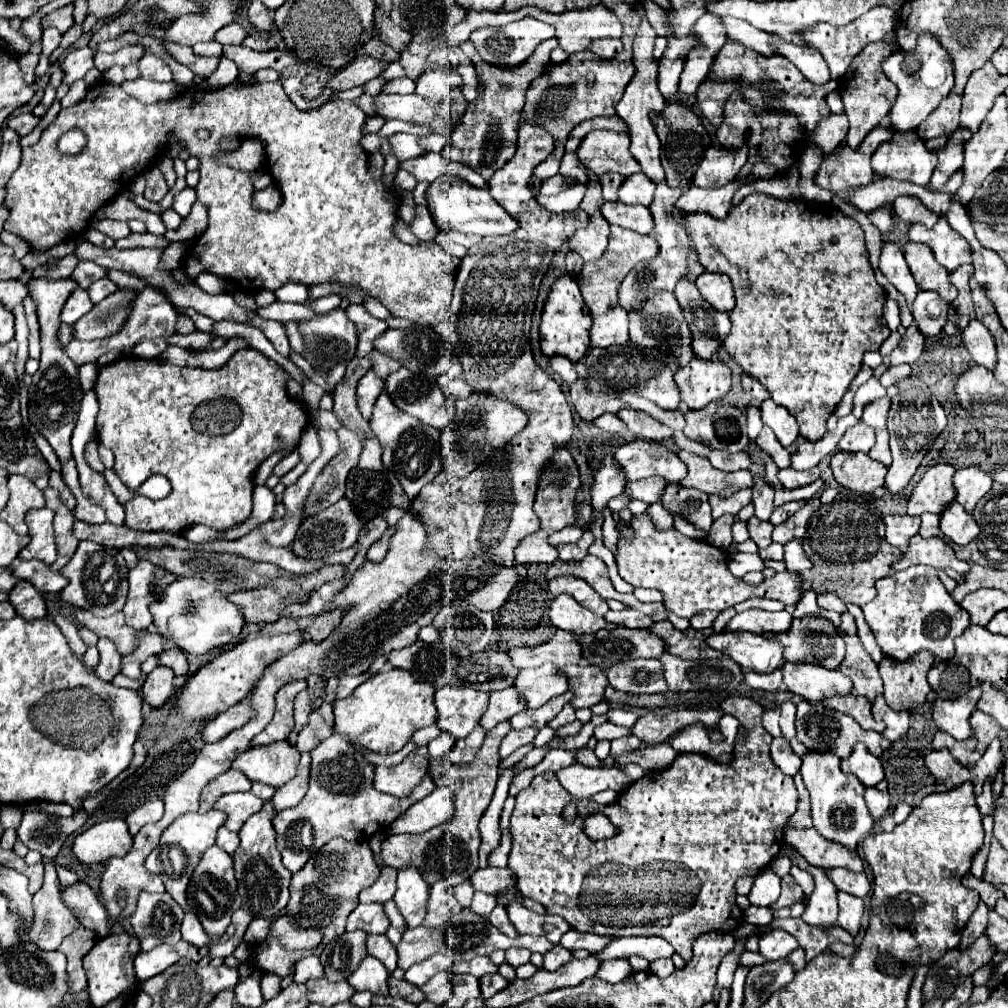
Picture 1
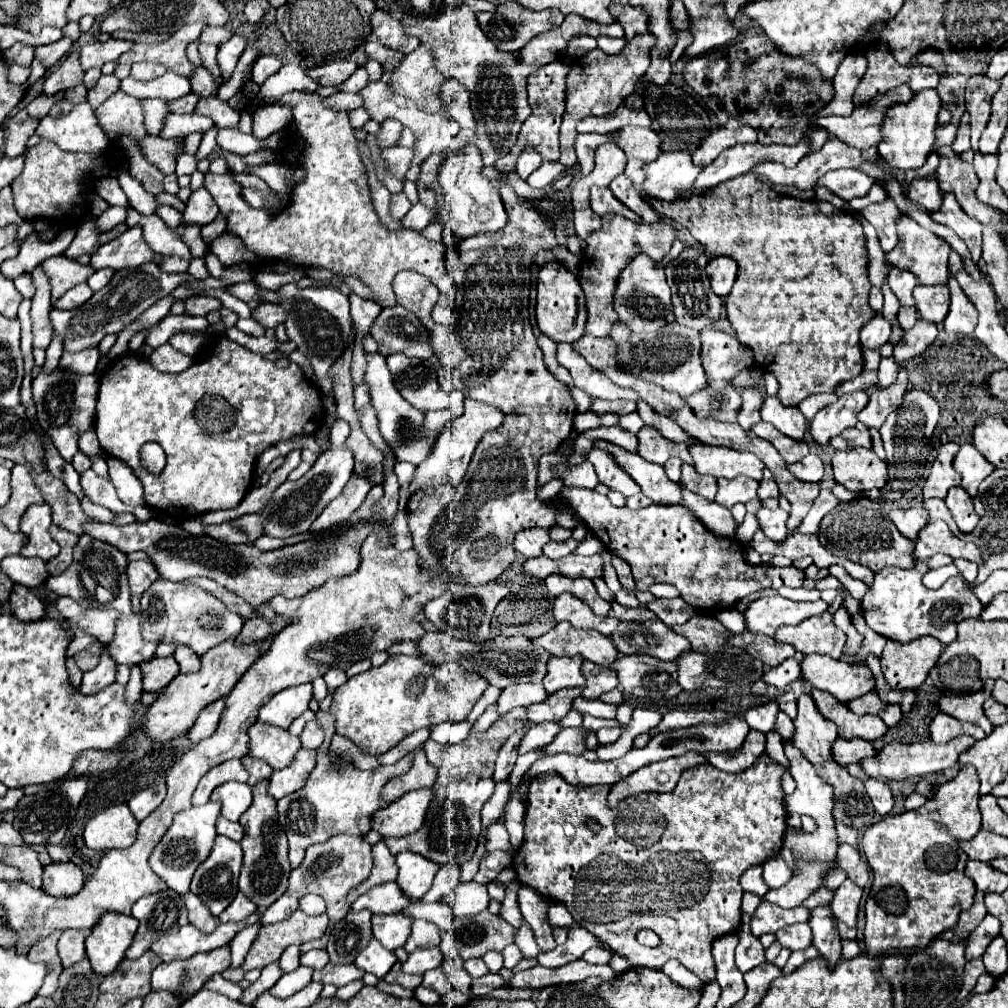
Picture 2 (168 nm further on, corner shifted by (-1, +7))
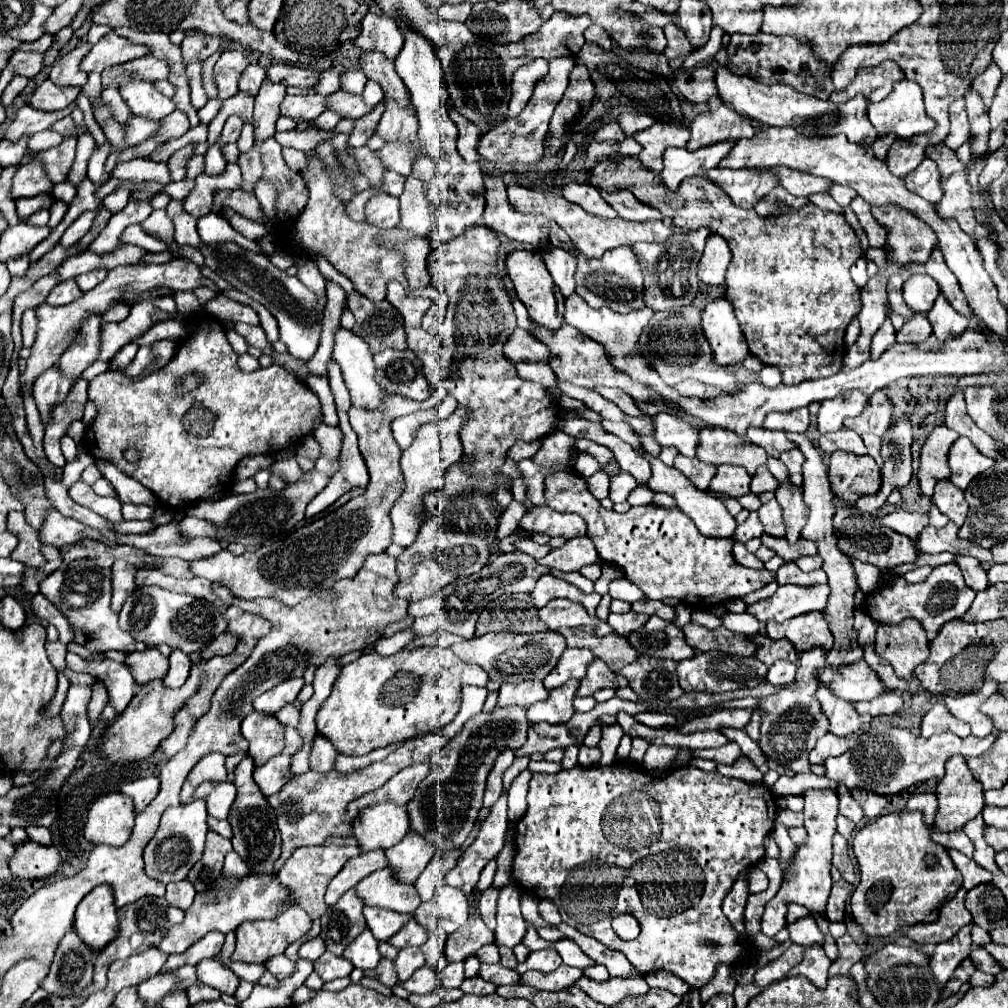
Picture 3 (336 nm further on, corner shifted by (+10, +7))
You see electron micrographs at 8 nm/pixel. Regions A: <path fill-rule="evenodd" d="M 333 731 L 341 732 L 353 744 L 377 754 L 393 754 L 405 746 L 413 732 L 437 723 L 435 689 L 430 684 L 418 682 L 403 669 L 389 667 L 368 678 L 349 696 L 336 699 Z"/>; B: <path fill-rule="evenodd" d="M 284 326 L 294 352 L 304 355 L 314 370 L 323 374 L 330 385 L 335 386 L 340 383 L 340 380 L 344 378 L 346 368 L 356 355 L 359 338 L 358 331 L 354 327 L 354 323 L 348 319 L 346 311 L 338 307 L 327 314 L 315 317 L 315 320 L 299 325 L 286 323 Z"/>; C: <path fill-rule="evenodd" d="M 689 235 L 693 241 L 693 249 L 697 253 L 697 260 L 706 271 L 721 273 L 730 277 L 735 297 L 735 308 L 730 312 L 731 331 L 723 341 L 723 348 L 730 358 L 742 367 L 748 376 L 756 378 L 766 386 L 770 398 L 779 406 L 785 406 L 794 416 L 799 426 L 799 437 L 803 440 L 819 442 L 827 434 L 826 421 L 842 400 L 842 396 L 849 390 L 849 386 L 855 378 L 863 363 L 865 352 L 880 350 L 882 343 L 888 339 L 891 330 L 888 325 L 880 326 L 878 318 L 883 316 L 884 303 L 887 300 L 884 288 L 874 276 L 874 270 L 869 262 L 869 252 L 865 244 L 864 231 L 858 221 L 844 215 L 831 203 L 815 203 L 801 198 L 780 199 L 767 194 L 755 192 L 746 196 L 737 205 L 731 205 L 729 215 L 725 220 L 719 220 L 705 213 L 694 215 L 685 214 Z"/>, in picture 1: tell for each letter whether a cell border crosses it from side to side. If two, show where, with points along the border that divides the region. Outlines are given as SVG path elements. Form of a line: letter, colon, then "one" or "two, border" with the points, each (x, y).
A: one
B: two, border (298, 325), (299, 334), (304, 341), (304, 355)
C: one

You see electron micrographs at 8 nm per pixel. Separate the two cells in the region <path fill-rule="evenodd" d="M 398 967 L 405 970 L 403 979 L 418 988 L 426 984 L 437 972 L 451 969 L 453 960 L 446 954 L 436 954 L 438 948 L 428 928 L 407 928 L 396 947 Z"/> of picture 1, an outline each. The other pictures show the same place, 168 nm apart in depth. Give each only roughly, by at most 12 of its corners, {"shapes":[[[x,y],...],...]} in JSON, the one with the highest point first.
{"shapes":[[[407,928],[396,947],[408,970],[438,952],[432,932]],[[446,954],[410,966],[403,979],[420,988],[437,972],[451,969]]]}

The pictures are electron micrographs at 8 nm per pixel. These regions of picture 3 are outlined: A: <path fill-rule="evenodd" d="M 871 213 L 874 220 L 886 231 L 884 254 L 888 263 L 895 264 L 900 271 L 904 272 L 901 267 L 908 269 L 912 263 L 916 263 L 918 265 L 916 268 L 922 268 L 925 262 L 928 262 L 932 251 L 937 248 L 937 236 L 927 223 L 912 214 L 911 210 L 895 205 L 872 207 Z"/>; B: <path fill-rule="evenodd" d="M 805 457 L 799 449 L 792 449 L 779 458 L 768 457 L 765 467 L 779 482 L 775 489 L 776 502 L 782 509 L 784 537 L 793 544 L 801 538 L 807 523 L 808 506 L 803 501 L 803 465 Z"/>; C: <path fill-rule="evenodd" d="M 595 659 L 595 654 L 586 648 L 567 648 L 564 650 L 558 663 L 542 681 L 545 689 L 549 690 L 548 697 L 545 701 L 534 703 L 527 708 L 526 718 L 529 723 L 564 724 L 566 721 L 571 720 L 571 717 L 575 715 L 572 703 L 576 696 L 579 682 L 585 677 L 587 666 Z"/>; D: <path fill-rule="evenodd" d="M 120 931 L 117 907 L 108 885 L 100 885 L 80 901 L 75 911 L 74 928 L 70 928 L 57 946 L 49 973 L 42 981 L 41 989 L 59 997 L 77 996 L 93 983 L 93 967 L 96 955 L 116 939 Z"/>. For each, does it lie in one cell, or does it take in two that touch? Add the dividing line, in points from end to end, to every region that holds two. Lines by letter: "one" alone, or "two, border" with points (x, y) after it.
A: one
B: two, border (779, 458), (786, 468), (789, 479), (800, 487)
C: two, border (579, 681), (576, 678), (571, 678), (549, 690)
D: two, border (74, 928), (79, 938), (95, 955)

